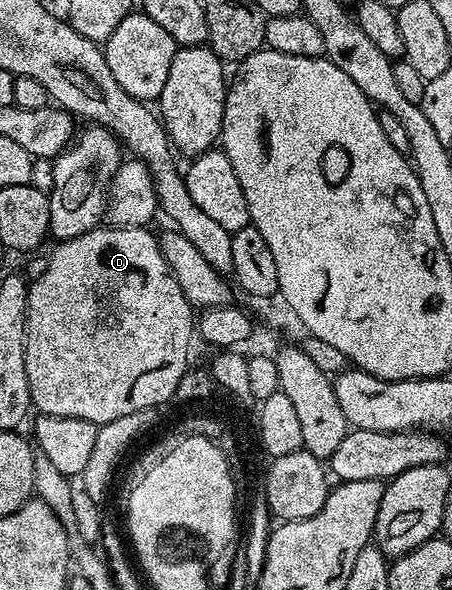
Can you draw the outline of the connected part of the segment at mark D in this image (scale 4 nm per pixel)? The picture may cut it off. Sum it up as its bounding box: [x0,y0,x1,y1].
[26,226,194,426]

